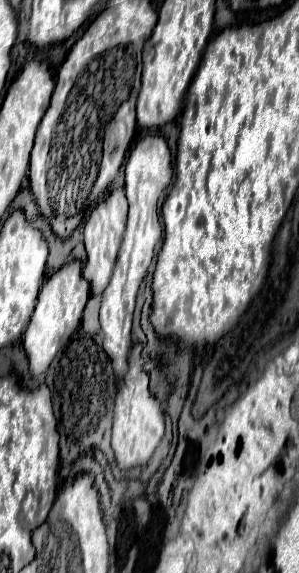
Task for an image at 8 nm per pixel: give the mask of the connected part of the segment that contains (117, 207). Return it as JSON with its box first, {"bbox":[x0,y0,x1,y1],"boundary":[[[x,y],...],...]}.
{"bbox":[84,189,128,295],"boundary":[[[116,189],[110,193],[110,197],[106,201],[102,201],[96,209],[92,209],[90,217],[86,219],[84,245],[86,245],[88,261],[84,267],[84,277],[90,283],[94,295],[100,295],[106,289],[106,285],[110,283],[110,275],[112,275],[114,263],[118,259],[118,247],[120,247],[122,235],[126,231],[126,211],[128,211],[126,195],[122,189]]]}

